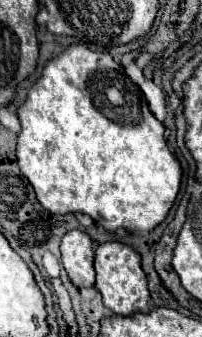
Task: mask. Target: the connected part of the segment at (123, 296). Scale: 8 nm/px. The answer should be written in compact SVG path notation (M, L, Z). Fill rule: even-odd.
M108 242L96 248L94 258L96 268L96 290L102 294L104 306L118 316L130 316L136 312L150 312L150 292L146 284L146 274L140 266L140 256L126 244Z

